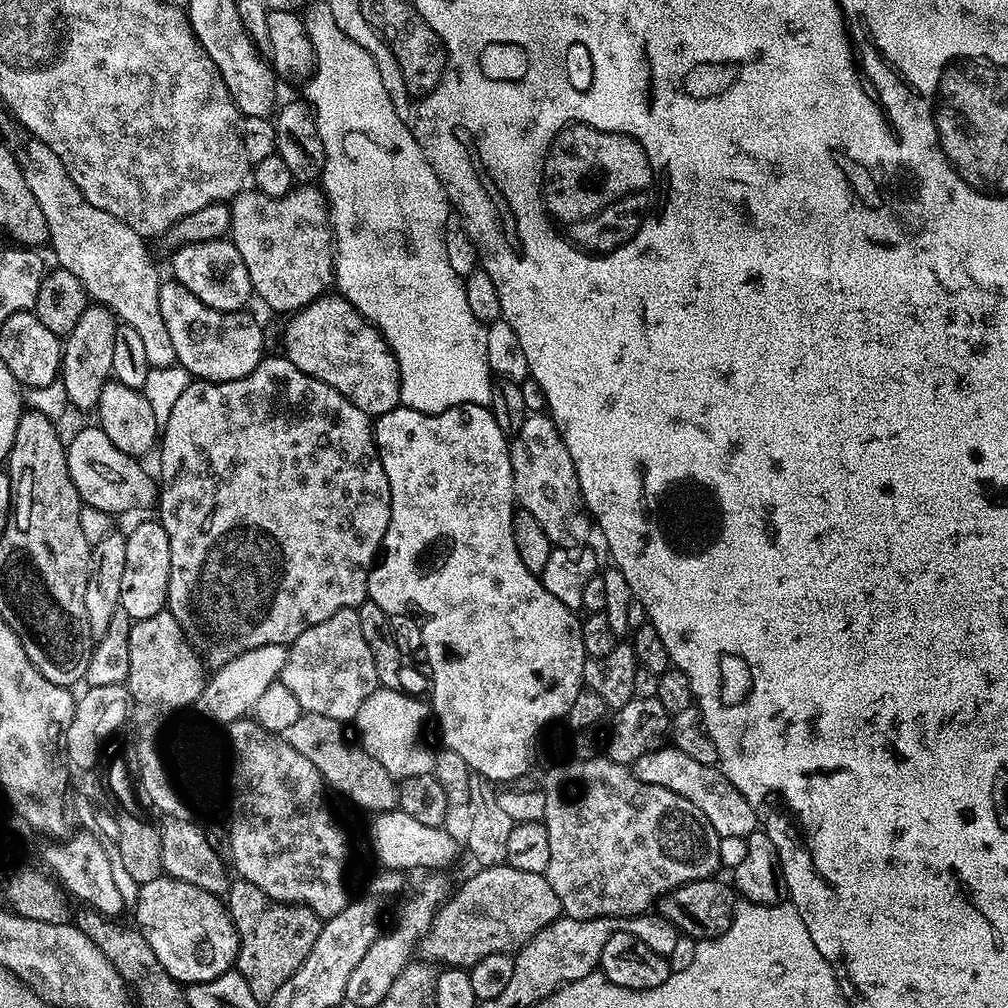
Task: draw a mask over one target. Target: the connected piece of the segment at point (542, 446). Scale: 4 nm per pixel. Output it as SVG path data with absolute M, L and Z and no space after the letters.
M544 412L528 414L520 431L511 437L508 453L516 504L530 510L530 514L538 518L553 545L562 548L587 545L588 531L593 531L594 524L580 495L578 474L570 458L570 450L566 450L566 442L560 437L551 415Z

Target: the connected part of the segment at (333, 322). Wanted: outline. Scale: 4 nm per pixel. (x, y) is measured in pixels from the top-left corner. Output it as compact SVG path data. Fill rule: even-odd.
M325 294L291 317L284 328L283 355L298 370L326 382L358 410L373 418L394 410L400 404L400 371L394 354L388 351L375 326L339 294Z

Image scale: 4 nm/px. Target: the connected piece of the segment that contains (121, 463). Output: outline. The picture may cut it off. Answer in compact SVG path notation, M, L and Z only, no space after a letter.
M98 426L84 428L66 444L68 453L68 469L70 478L78 490L81 501L94 510L102 510L109 514L116 512L132 512L136 507L144 508L155 501L158 496L154 480L148 477L141 461L135 456L126 454L106 438L104 431Z

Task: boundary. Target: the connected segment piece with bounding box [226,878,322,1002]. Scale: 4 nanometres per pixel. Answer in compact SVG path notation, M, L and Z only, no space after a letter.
M241 878L229 883L226 907L240 939L235 971L246 978L246 986L250 986L250 994L254 994L256 1000L267 1002L272 999L278 986L282 986L282 982L290 979L298 966L302 966L306 954L314 950L314 942L318 942L322 927L321 917L302 904L271 900L261 888Z

